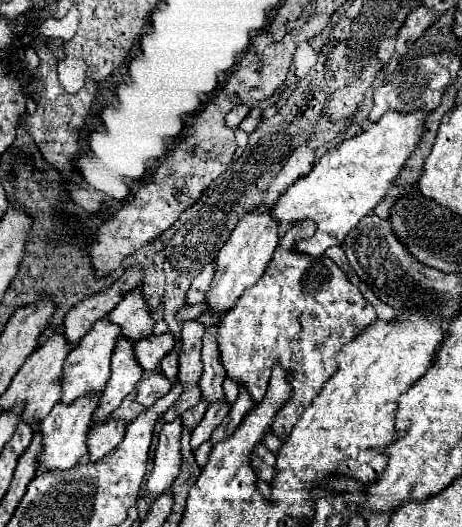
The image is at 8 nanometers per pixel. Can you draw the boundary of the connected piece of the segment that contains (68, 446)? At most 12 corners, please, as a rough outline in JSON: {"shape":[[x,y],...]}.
{"shape":[[101,394],[57,404],[37,430],[37,468],[69,470],[87,454]]}

